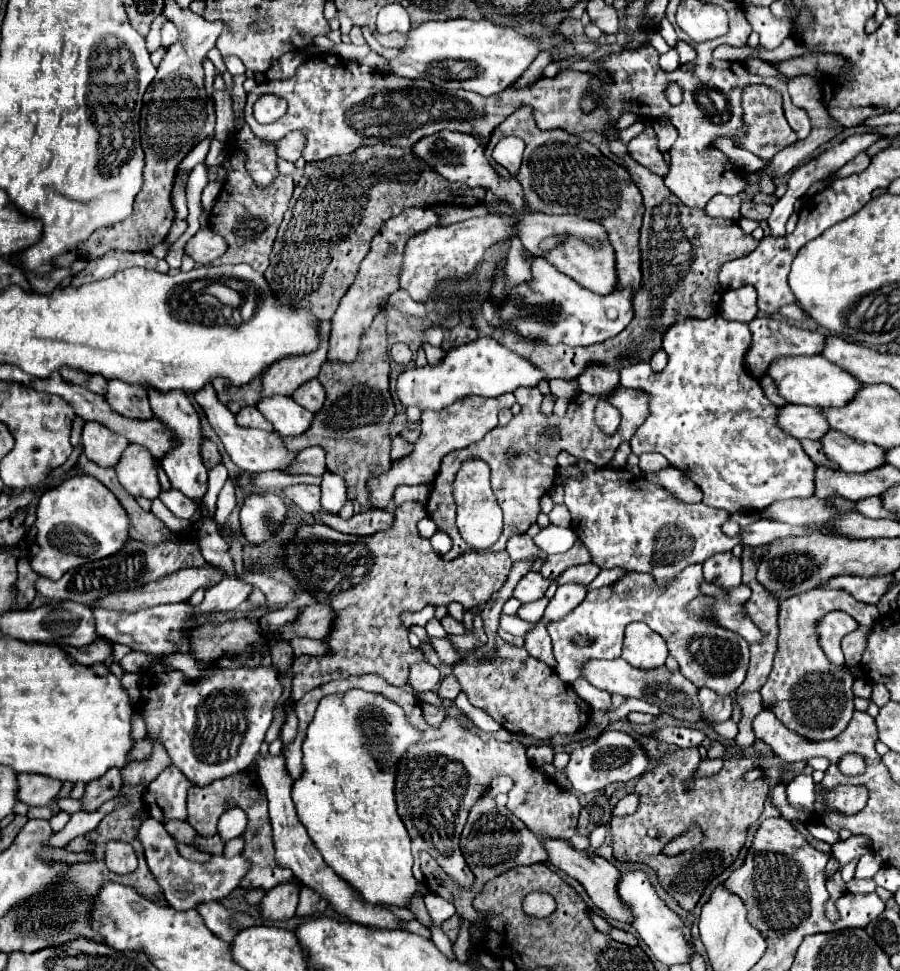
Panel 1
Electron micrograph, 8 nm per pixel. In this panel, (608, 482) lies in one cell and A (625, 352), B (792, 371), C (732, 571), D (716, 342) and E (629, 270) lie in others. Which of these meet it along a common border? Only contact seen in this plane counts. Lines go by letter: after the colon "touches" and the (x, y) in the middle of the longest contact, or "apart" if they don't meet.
A: apart
B: apart
C: touches (715, 554)
D: touches (715, 507)
E: apart

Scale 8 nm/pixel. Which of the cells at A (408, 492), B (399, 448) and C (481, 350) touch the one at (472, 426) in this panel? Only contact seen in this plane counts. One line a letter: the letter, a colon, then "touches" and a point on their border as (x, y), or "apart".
A: touches (406, 484)
B: touches (407, 455)
C: touches (467, 397)

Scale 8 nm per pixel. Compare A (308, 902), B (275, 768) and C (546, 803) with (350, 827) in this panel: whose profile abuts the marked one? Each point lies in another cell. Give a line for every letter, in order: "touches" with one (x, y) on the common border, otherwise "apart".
A: apart
B: touches (313, 841)
C: touches (397, 763)

